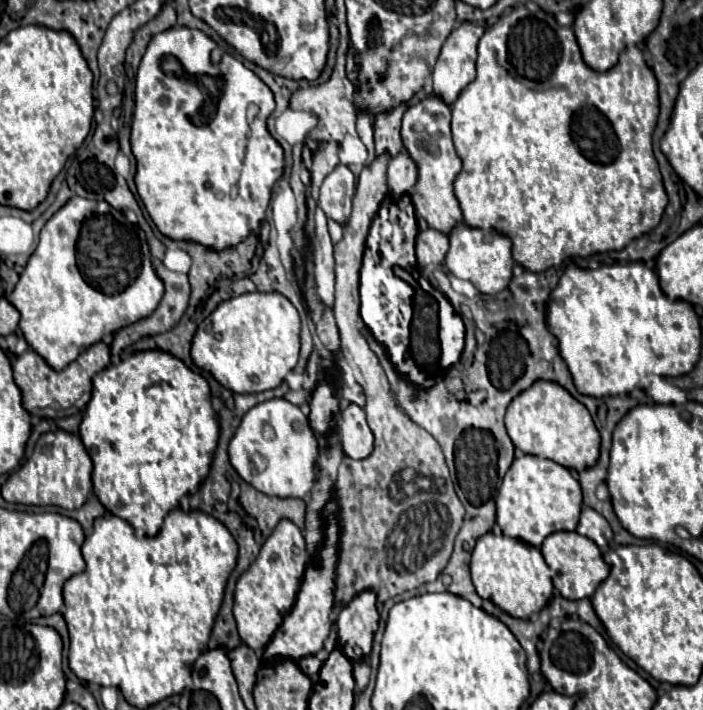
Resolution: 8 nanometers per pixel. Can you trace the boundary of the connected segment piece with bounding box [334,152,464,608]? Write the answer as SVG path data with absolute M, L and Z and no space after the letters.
M384 152L360 172L352 216L344 226L344 238L334 246L334 318L340 332L340 350L364 388L364 410L374 434L374 450L368 458L354 460L342 456L338 468L336 496L340 502L342 532L334 590L336 608L344 608L358 592L368 588L376 590L380 606L392 596L414 590L426 582L434 582L448 564L454 538L464 520L464 506L456 496L440 444L398 408L384 368L360 332L360 266L372 218L388 194L388 162L390 154Z

